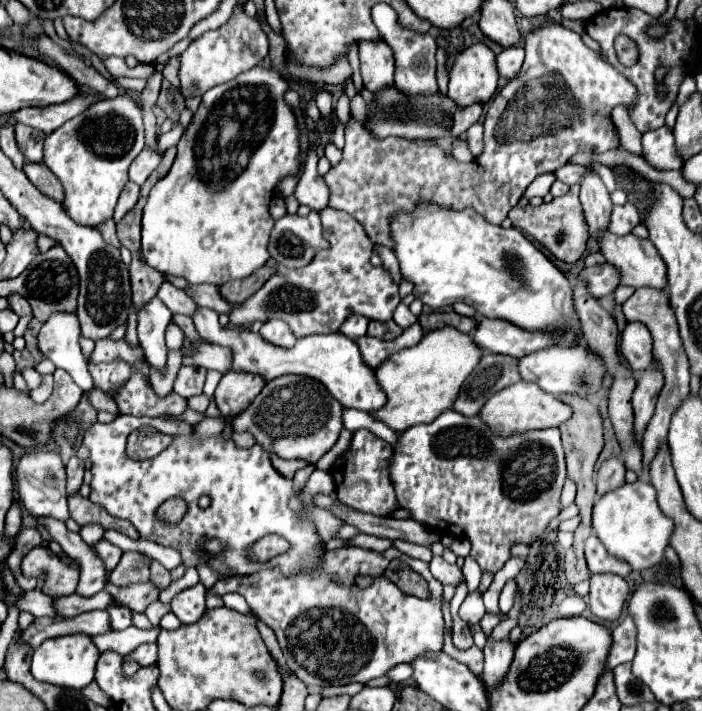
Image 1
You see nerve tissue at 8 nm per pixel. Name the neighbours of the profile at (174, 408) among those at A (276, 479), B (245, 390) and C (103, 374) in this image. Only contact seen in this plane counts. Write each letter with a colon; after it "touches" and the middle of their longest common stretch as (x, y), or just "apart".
A: touches (139, 416)
B: apart
C: touches (123, 383)

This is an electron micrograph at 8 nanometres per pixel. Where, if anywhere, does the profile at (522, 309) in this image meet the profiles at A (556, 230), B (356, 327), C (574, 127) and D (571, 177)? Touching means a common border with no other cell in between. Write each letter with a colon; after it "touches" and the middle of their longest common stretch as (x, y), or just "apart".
A: touches (523, 233)
B: apart
C: touches (439, 204)
D: apart

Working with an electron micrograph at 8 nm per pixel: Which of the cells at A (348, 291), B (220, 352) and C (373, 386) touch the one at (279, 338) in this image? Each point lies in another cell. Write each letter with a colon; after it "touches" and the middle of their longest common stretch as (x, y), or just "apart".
A: touches (284, 323)
B: apart
C: touches (276, 345)

